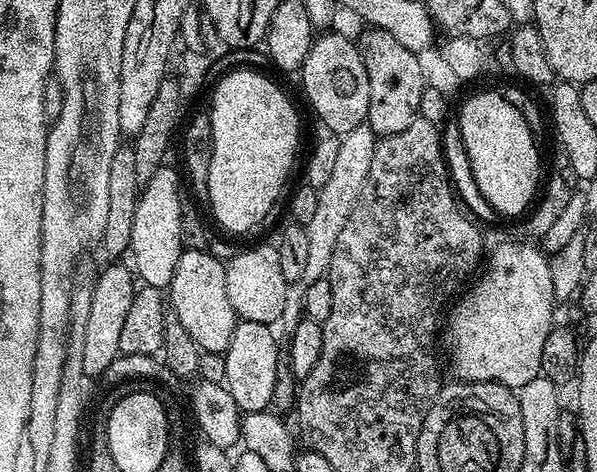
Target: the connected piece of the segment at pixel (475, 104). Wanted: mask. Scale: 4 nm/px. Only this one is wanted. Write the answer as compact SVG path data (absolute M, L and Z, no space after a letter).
M499 90L479 92L469 97L457 115L480 197L503 216L522 217L532 207L541 188L540 145L529 130L529 122L525 122L517 106L505 102Z

